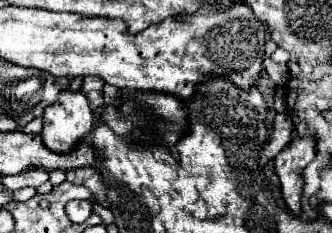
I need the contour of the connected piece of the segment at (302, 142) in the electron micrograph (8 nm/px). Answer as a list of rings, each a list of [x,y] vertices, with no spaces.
[[[299,138],[289,142],[275,158],[275,174],[281,182],[281,194],[291,214],[301,214],[301,192],[303,192],[303,168],[315,158],[315,140]]]

